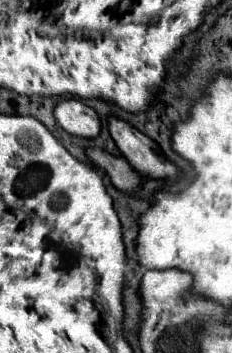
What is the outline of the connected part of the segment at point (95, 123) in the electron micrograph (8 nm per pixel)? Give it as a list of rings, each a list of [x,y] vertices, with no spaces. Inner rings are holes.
[[[63,100],[55,108],[57,124],[79,138],[95,138],[101,130],[101,120],[91,106],[85,106],[81,100]]]

